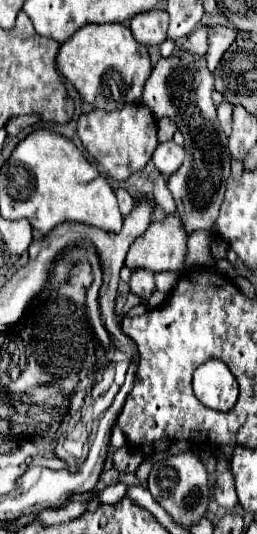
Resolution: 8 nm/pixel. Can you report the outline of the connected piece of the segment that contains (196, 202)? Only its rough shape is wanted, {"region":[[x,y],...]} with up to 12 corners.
{"region":[[205,55],[159,59],[143,89],[185,135],[169,177],[187,233],[213,229],[231,171]]}

